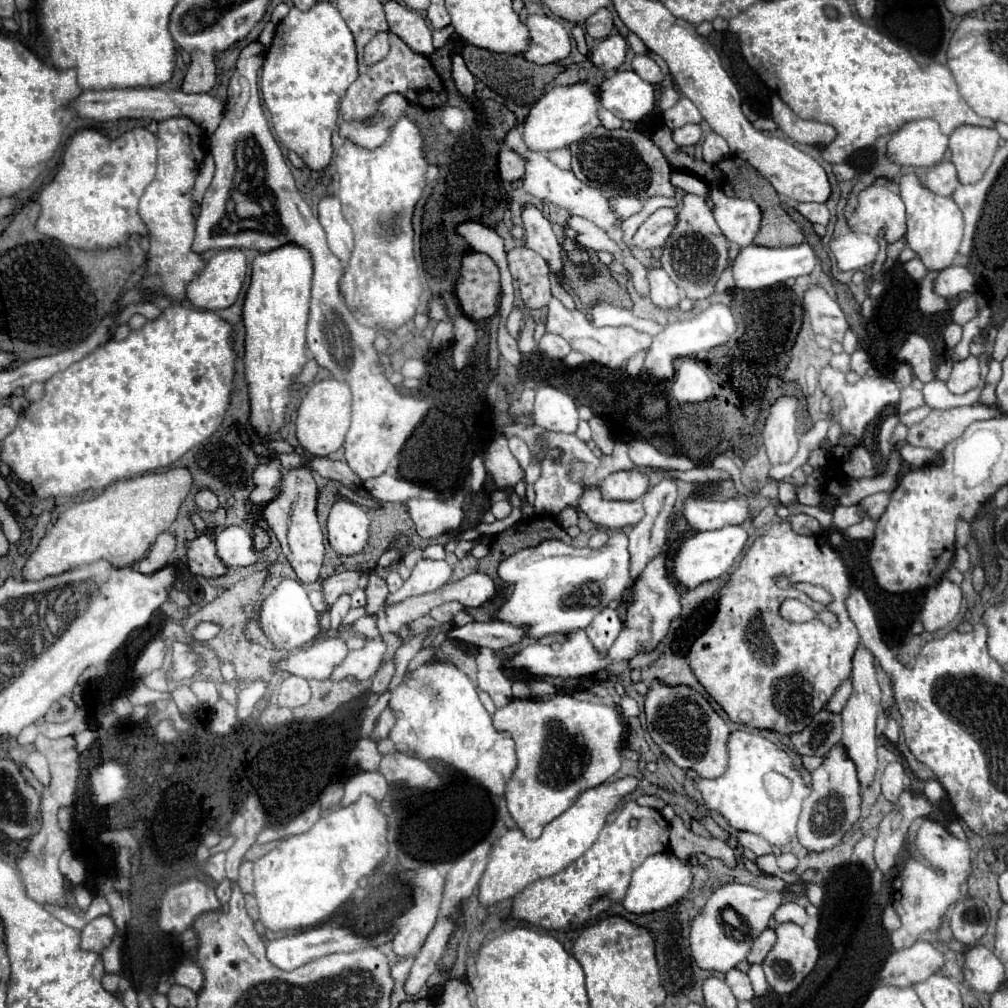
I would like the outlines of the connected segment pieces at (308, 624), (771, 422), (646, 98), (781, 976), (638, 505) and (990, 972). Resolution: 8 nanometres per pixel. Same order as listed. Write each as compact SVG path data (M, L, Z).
M284 579L278 583L278 587L264 599L262 609L260 609L260 627L264 635L278 647L286 651L294 651L320 633L320 625L316 621L316 611L310 605L310 599L302 587L302 583L294 579Z
M780 397L770 407L770 415L762 433L770 463L788 463L798 451L796 409L796 397Z
M618 71L610 79L606 79L598 91L600 91L601 108L612 111L618 119L624 119L624 121L640 121L654 109L654 103L656 103L654 87L634 71Z
M782 923L782 925L778 925L776 933L778 933L778 941L772 947L772 953L768 953L768 957L762 963L762 967L764 967L764 973L766 973L766 979L768 979L770 987L776 993L780 993L780 995L788 995L814 969L814 965L818 961L818 945L816 945L814 939L810 939L810 937L806 937L802 933L802 927L798 927L794 923Z
M588 487L580 501L578 509L596 525L608 529L622 529L636 525L644 517L642 501L608 501L602 497L598 487Z
M984 945L970 949L964 955L964 979L978 993L996 993L1006 985L1006 971L1002 961Z

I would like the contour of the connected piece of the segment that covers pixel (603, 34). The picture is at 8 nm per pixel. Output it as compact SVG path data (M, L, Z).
M600 9L594 15L590 15L584 25L592 39L606 39L614 29L614 19L608 9Z

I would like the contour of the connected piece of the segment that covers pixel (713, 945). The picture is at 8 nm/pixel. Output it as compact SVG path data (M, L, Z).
M730 883L730 885L718 887L710 895L704 909L692 921L690 947L692 947L692 957L696 965L700 965L700 969L720 971L720 973L734 969L740 961L748 957L752 943L768 927L768 921L778 909L780 901L782 901L780 893L776 891L766 893L752 885Z

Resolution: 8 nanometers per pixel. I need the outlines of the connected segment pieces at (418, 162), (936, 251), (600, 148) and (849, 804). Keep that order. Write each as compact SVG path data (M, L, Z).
M402 115L398 123L394 125L388 141L380 149L368 151L368 149L360 149L358 145L352 145L350 141L346 141L338 149L338 155L334 159L336 171L340 177L338 197L342 201L342 213L346 221L352 225L354 237L356 237L356 247L352 251L346 273L340 281L340 291L348 307L352 309L352 313L356 313L356 319L368 327L382 327L382 329L394 331L400 325L408 323L416 315L416 309L420 305L422 281L420 281L418 267L414 261L412 211L426 185L424 173L428 169L428 163L424 159L422 147L424 143L422 143L418 127L406 115Z
M908 173L900 181L900 197L906 205L906 239L908 247L918 255L918 259L926 265L928 271L944 271L952 265L952 259L958 253L960 239L962 239L962 213L958 205L950 197L940 197L926 189L916 175Z
M600 125L584 139L572 143L570 151L572 151L574 175L584 183L602 189L610 197L632 195L638 199L650 199L656 195L674 197L674 193L676 193L676 187L670 183L672 167L670 167L668 159L664 157L664 153L652 139L644 137L636 129L610 131Z
M834 745L822 765L812 773L812 791L804 799L802 815L798 821L798 839L810 851L828 851L836 847L844 833L858 821L862 805L862 789L854 761L846 755L844 745Z

